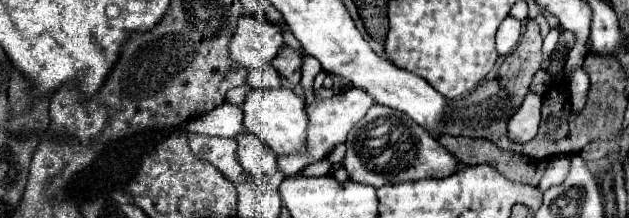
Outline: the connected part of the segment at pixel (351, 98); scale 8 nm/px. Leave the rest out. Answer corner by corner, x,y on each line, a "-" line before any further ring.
352,87
348,91
344,91
342,95
334,95
330,99
314,99
312,103
304,105
304,111
308,115
308,133
306,133
306,145
300,151
294,151
292,155
278,155
278,167
284,175
294,175
298,171
302,171
306,165
322,161
336,145
346,141
348,131
358,123
360,117
366,115
368,107
372,105
372,99
368,99
368,95
364,95
364,91

